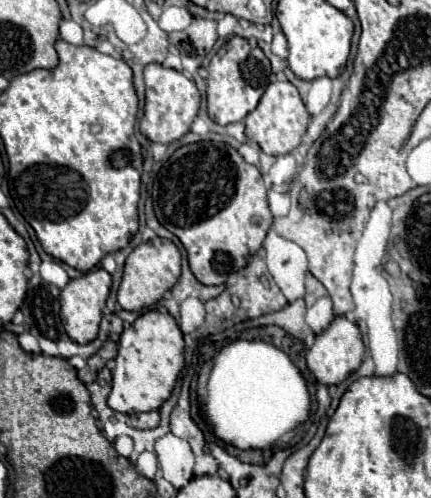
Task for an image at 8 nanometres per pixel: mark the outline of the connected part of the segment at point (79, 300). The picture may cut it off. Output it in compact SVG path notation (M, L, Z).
M95 268L75 280L71 280L63 290L61 290L61 322L65 332L79 344L89 344L97 332L99 332L99 322L103 316L105 300L109 296L111 288L111 274L103 268Z

